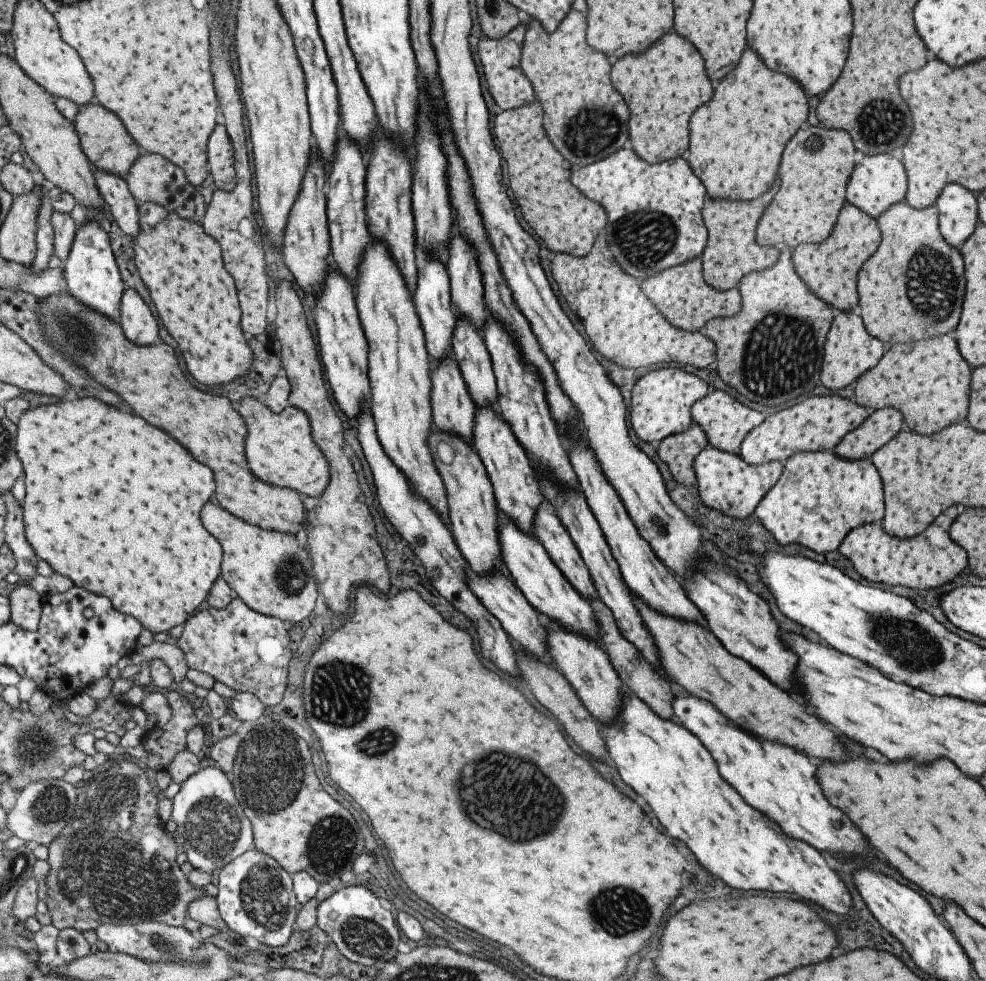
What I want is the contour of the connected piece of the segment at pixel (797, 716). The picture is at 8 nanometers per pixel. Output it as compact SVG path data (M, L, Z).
M631 594L631 600L643 622L645 632L651 634L651 642L657 650L655 654L658 664L672 686L688 695L711 702L733 724L763 740L787 744L789 748L795 748L797 752L803 752L809 758L813 756L829 762L845 760L845 748L843 744L839 748L839 740L835 738L831 728L821 724L813 714L805 712L803 704L795 702L789 694L773 686L763 674L753 670L749 664L727 654L719 640L715 640L715 636L711 636L705 628L659 614L647 604L643 604L635 594Z

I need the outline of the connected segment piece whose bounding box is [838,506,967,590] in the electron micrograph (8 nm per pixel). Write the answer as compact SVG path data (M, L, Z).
M951 506L941 516L937 516L927 526L925 532L907 539L885 534L877 521L861 524L855 530L847 532L839 544L838 552L851 562L855 572L867 582L879 582L918 590L937 588L951 582L962 571L966 571L965 550L947 536L947 530L953 518L957 518L961 512L963 512L961 506Z

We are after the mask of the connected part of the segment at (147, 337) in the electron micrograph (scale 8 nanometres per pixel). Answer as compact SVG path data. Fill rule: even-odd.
M124 290L120 299L118 324L123 336L135 346L149 346L158 342L157 322L149 311L149 306L141 300L135 290Z

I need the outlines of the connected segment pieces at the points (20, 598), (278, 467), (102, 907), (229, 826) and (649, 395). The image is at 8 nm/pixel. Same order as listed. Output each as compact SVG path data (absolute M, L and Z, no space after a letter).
M20 582L9 596L9 623L15 624L17 628L27 632L35 632L38 628L38 621L43 598L33 592L29 585Z
M249 396L243 398L235 406L235 410L246 427L244 456L251 475L275 487L285 487L309 497L319 497L327 488L329 468L323 454L311 439L306 413L293 406L273 413L262 402Z
M121 760L111 768L87 775L84 783L77 790L71 822L67 822L59 835L46 845L49 872L45 904L52 926L57 931L73 928L81 933L94 930L100 923L124 925L145 920L181 927L188 905L203 897L205 892L189 884L179 871L175 863L176 843L157 816L157 796L144 770Z
M215 766L200 769L179 784L179 792L172 799L170 820L175 822L176 833L185 841L182 848L187 861L199 872L215 872L215 869L223 868L223 864L241 856L243 852L254 849L252 827L235 799L231 779Z
M661 368L643 374L631 390L629 426L643 442L660 442L663 438L687 430L691 426L690 409L695 400L710 392L701 378L678 368Z

